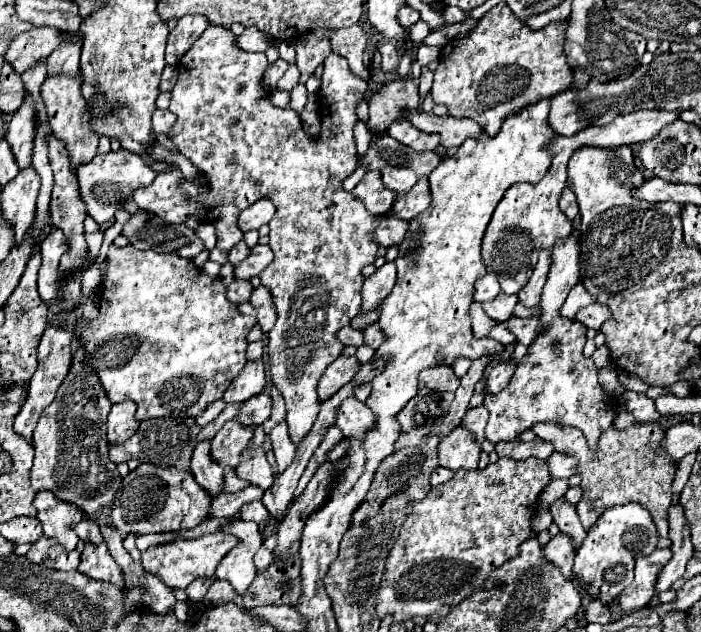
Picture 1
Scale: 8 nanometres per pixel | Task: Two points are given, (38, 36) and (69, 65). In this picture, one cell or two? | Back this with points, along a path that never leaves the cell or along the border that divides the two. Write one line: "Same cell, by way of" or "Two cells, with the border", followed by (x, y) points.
Two cells, with the border (46, 62), (46, 60), (50, 58), (51, 53), (62, 42), (73, 41), (74, 37)

